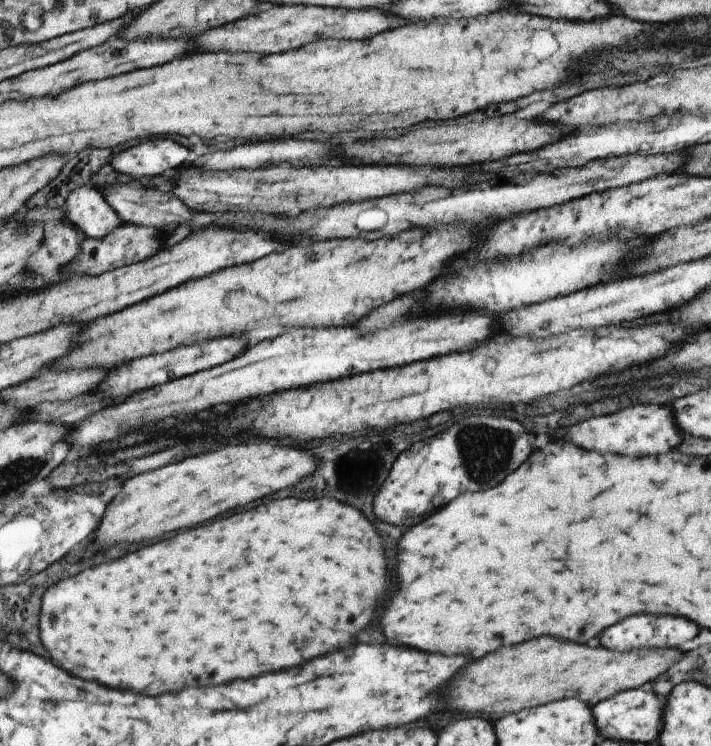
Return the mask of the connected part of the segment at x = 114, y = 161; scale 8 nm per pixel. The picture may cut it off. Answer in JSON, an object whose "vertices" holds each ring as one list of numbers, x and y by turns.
{"vertices":[[150,138,114,154,109,164,116,173,146,181,184,166,182,162,186,158,188,150,180,144,174,144,170,138]]}

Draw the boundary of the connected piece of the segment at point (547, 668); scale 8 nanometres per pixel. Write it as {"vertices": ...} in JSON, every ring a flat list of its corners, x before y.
{"vertices":[[542,636,528,640,522,646,496,650,494,654,486,654,486,658,466,664,466,670,458,674,454,686,446,690,446,706,454,712,484,712,494,716,520,712,530,706,536,708,560,698,579,698,592,706,592,700,600,698,601,701,625,690,643,688,646,682,656,680,680,660,684,649,644,648,612,652,602,646,590,648]]}

